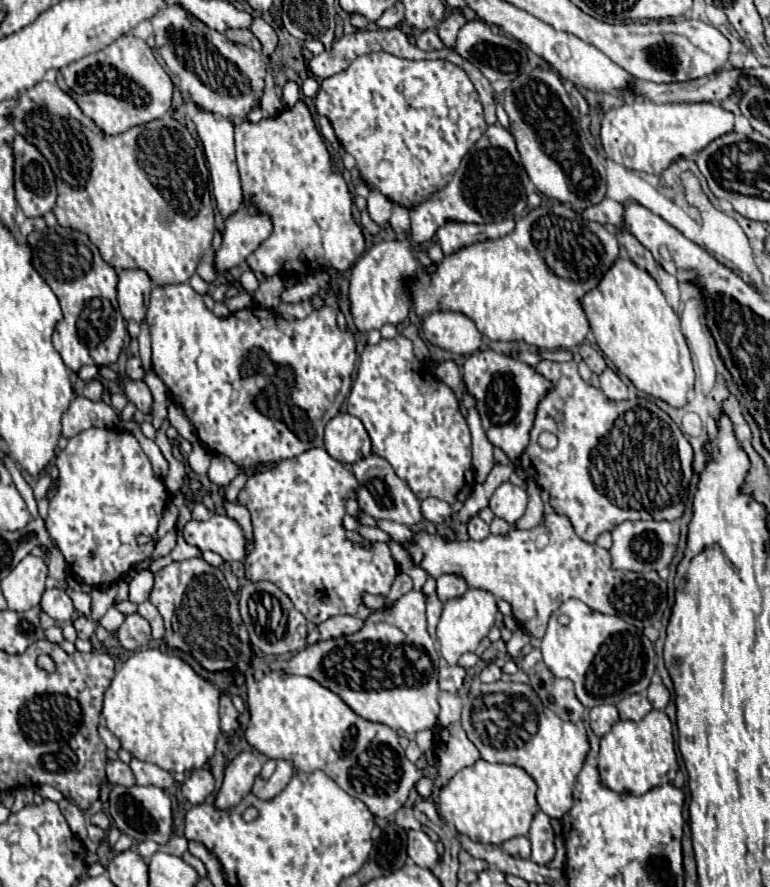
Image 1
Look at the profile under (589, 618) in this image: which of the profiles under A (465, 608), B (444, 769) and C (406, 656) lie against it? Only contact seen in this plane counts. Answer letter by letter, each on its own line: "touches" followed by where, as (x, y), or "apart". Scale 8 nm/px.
A: apart
B: apart
C: apart

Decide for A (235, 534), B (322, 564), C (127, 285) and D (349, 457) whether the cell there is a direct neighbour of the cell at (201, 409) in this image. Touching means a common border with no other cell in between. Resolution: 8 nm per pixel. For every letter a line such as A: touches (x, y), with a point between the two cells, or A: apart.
A: apart
B: touches (300, 453)
C: touches (148, 302)
D: touches (325, 426)

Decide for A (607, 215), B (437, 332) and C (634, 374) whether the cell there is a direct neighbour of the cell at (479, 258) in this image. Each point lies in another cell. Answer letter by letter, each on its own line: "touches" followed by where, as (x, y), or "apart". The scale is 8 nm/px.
A: touches (591, 220)
B: touches (461, 313)
C: touches (592, 289)

